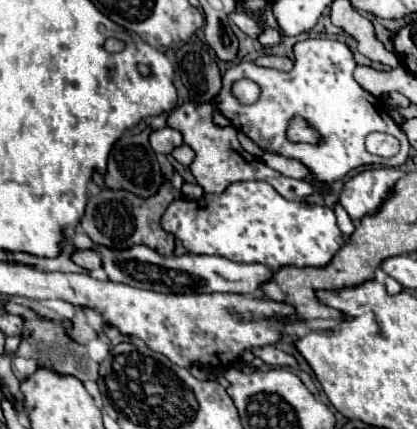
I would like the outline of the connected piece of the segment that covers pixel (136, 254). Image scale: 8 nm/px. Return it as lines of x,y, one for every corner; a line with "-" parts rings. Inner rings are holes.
95,246
101,254
103,268
109,274
109,280
123,282
135,288
155,290
155,292
197,292
197,294
211,294
211,292
231,292
231,294
255,294
263,284
267,284
273,276
273,268
265,264
237,264
221,256
197,256
197,254
183,254
183,256
161,256
147,246
133,246
129,250
109,250
105,246

